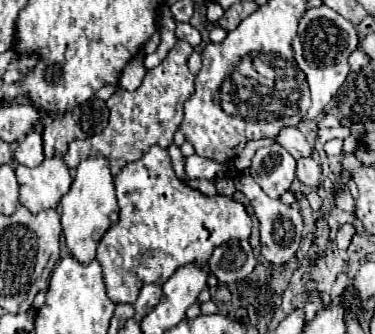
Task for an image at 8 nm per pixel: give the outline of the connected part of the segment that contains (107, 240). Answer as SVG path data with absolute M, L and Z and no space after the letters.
M161 146L149 148L141 160L121 168L121 172L115 176L115 194L121 208L119 222L105 232L97 248L97 260L103 268L107 294L115 304L133 304L143 284L165 284L169 276L181 266L195 264L203 268L215 246L221 246L229 240L249 240L251 234L251 218L245 212L243 204L235 202L229 196L209 198L189 188L175 176L169 152Z

